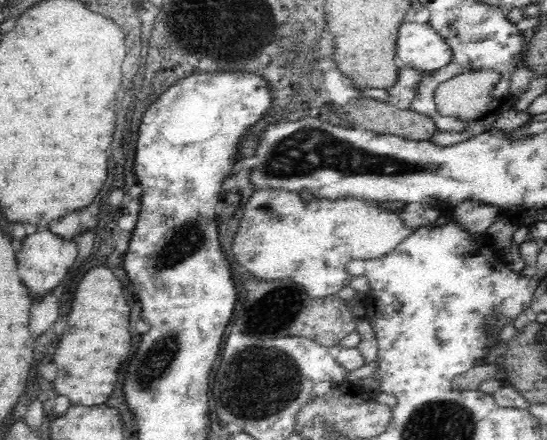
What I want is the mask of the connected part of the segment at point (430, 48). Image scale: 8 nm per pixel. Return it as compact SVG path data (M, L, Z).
M406 20L398 28L397 67L413 68L421 74L434 72L450 64L452 47L446 43L430 23Z

